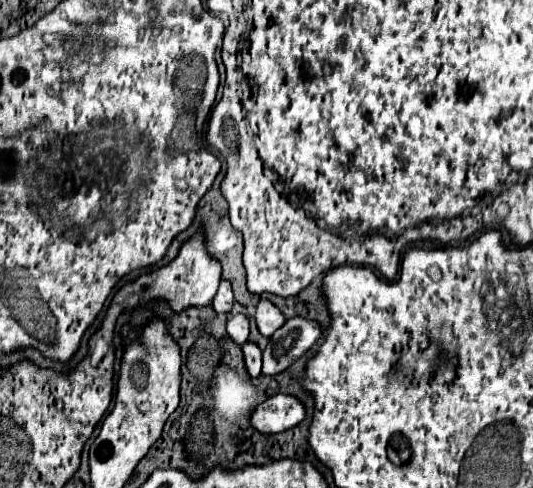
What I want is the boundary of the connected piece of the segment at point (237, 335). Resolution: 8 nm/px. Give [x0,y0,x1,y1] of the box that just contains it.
[227,314,249,346]

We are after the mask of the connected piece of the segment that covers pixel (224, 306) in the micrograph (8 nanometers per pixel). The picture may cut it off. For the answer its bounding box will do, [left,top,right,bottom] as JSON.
[213,280,235,314]

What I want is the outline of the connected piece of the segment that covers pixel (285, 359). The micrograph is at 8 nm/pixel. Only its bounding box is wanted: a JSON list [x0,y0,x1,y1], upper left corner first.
[263,316,321,376]

